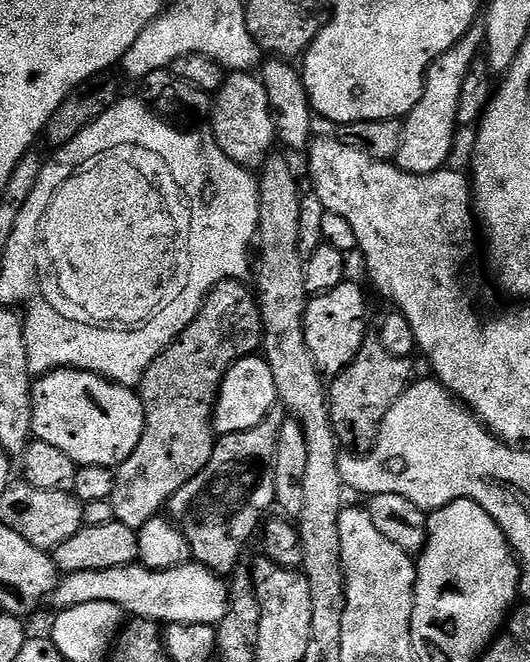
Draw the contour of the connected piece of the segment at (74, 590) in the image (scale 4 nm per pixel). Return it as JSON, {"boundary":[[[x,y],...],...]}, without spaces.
{"boundary":[[[140,562],[127,564],[110,570],[86,570],[82,574],[67,574],[56,588],[54,602],[57,609],[76,608],[82,602],[114,602],[125,613],[142,620],[155,620],[161,625],[169,624],[210,624],[219,625],[226,618],[230,603],[230,588],[223,584],[221,577],[203,564],[189,562],[172,569],[150,569]]]}

